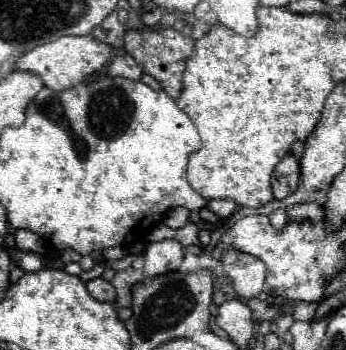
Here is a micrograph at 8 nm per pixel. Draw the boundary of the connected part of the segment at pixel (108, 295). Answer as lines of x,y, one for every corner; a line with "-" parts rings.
104,278
88,280
88,282
86,282
86,288
88,288
88,292
90,292
96,300
110,300
110,302
114,302
114,298
116,298
114,286
112,286
110,282
106,282

